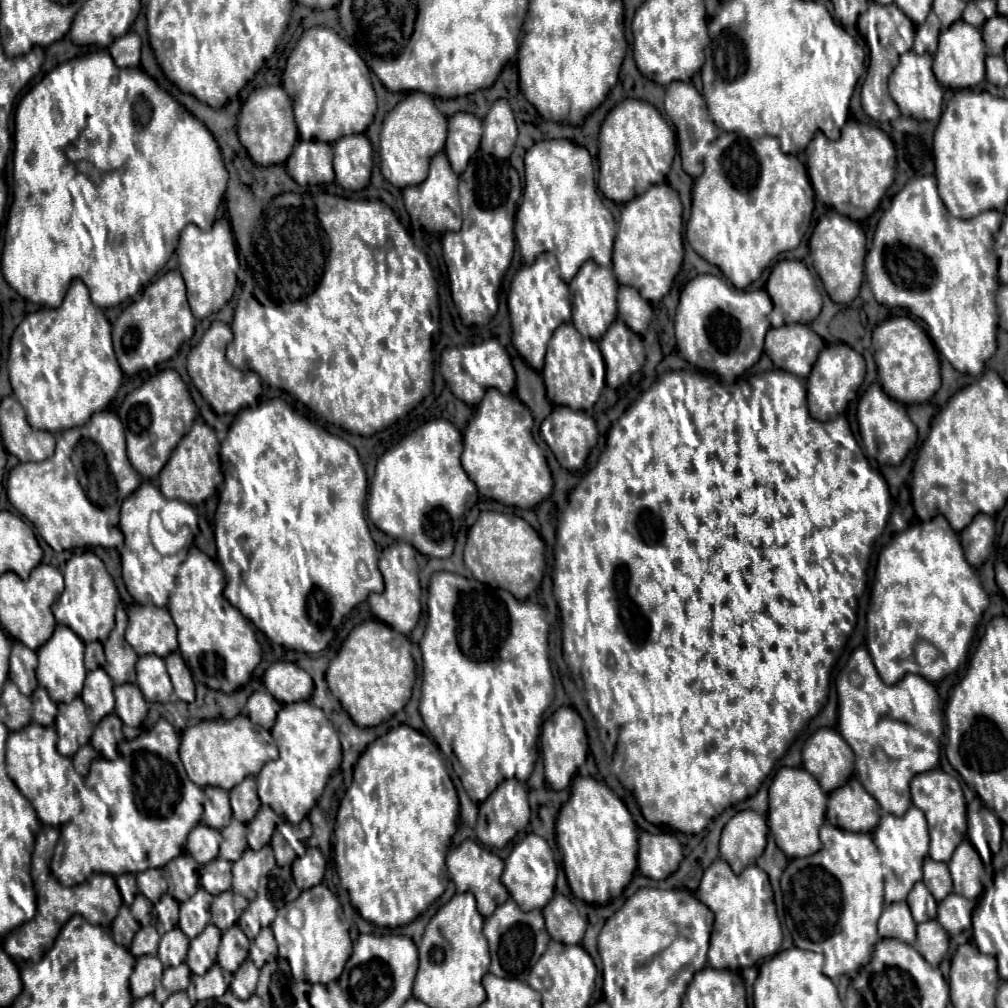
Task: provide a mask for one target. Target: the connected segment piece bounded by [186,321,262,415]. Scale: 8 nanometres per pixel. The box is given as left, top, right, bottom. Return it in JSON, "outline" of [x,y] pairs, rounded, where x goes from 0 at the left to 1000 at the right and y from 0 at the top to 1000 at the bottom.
{"outline":[[[210,318],[206,328],[200,332],[198,340],[188,346],[185,356],[185,366],[190,376],[190,382],[200,390],[202,398],[216,410],[236,410],[242,404],[250,404],[256,400],[256,392],[260,388],[258,374],[252,368],[238,368],[230,364],[224,356],[224,342],[230,336],[230,328],[220,318]]]}

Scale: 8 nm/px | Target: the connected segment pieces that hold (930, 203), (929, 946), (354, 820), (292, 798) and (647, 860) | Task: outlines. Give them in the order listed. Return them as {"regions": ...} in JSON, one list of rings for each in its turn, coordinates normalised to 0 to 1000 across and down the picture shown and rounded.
{"regions":[[[[919,174],[919,176],[905,176],[897,188],[887,195],[883,207],[875,213],[875,217],[871,219],[871,225],[869,225],[869,231],[867,231],[867,237],[865,237],[865,245],[859,253],[859,277],[865,285],[865,291],[869,295],[871,301],[875,301],[880,305],[893,305],[893,307],[899,307],[903,309],[903,313],[915,316],[921,324],[921,332],[925,340],[929,343],[929,346],[933,349],[946,366],[950,366],[952,370],[962,370],[962,372],[970,372],[974,366],[976,366],[976,358],[984,354],[984,350],[988,348],[988,326],[990,326],[990,309],[988,309],[988,301],[986,301],[986,295],[988,295],[988,287],[990,287],[990,259],[988,259],[988,253],[986,253],[985,233],[990,229],[994,221],[994,211],[990,209],[976,209],[964,217],[950,217],[946,213],[942,213],[937,205],[937,201],[933,199],[931,195],[931,188],[929,188],[929,176],[927,174]]],[[[927,912],[921,916],[913,916],[913,932],[909,932],[907,939],[913,939],[913,947],[925,957],[931,959],[935,949],[940,945],[940,939],[937,939],[937,924],[933,924],[933,916]]],[[[397,719],[365,739],[351,760],[349,778],[337,794],[328,830],[337,877],[343,880],[348,897],[362,913],[377,920],[403,918],[419,908],[442,884],[444,866],[440,850],[452,824],[452,814],[452,783],[435,741],[421,727]]],[[[306,695],[280,699],[274,717],[270,721],[272,737],[278,745],[274,755],[268,755],[254,769],[256,791],[260,798],[268,799],[272,807],[288,816],[298,816],[306,805],[313,799],[321,785],[325,771],[337,761],[339,741],[335,727],[319,703],[308,699]]],[[[635,824],[633,830],[633,862],[645,872],[661,872],[677,854],[677,838],[665,826],[647,828]]]]}

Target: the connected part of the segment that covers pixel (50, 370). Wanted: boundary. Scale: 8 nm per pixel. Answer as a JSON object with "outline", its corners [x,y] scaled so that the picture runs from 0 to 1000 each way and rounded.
{"outline":[[[79,277],[69,283],[63,301],[58,307],[40,307],[24,314],[14,326],[8,350],[8,370],[14,394],[26,408],[32,424],[56,430],[67,424],[81,424],[87,416],[107,404],[121,382],[121,366],[111,346],[111,326],[105,313],[89,299],[89,291]]]}

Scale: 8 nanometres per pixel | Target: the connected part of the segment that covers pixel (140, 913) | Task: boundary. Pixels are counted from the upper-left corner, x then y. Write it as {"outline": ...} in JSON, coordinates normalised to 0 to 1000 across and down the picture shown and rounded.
{"outline":[[[139,886],[135,888],[133,896],[129,898],[129,904],[131,904],[133,912],[135,912],[141,920],[145,920],[145,918],[151,916],[151,896],[149,896],[143,888],[139,888]]]}

